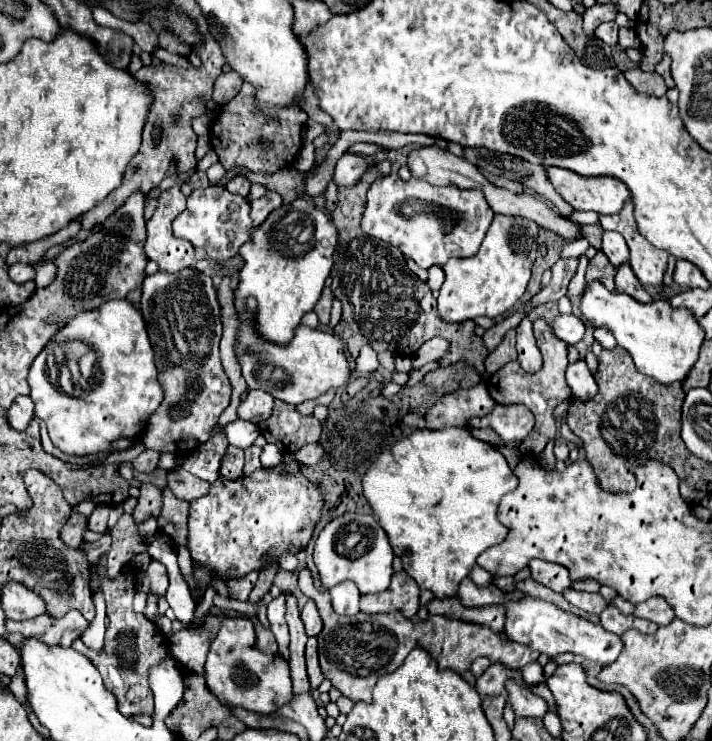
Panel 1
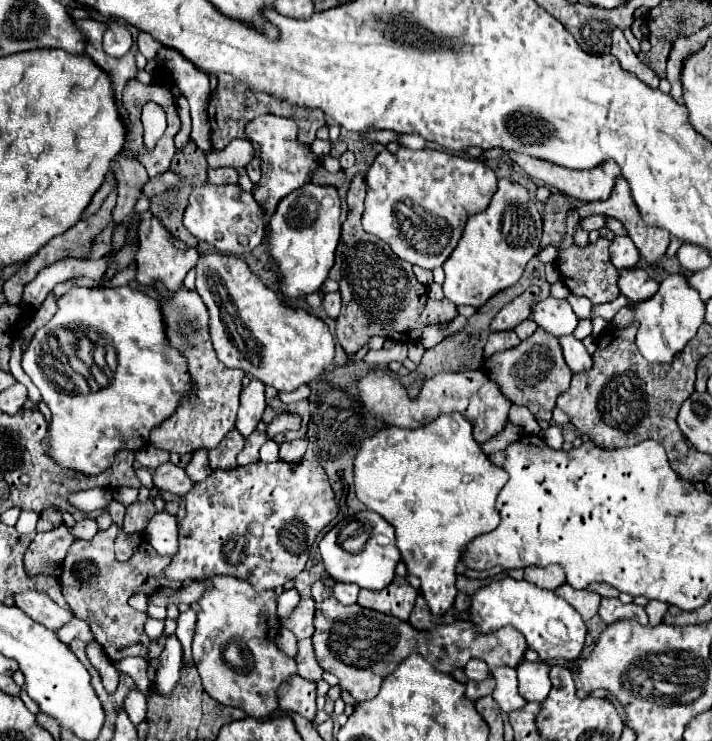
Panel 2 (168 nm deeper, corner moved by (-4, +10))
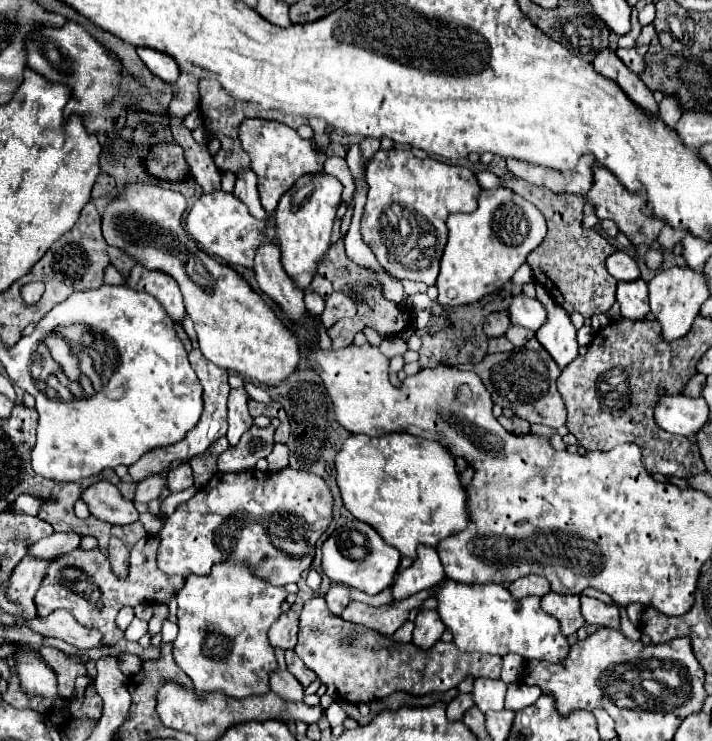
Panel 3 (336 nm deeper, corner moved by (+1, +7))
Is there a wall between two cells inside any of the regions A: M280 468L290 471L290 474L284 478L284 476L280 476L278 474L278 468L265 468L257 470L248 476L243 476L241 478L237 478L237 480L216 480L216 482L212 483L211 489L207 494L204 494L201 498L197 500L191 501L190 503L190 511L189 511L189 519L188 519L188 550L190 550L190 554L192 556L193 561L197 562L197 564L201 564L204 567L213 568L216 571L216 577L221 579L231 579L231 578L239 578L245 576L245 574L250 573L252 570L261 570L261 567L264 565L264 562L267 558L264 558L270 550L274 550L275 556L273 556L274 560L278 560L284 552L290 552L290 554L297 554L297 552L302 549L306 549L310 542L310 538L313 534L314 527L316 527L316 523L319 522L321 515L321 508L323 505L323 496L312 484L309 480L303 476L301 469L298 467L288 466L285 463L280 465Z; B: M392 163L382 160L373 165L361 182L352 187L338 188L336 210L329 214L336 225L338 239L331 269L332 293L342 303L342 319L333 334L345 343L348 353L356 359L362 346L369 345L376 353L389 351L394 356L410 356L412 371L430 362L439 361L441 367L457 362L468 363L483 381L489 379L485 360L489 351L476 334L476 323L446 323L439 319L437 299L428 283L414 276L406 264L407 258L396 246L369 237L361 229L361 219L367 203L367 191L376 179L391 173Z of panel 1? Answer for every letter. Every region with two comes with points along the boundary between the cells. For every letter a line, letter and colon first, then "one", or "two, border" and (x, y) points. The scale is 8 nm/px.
A: one
B: two, border (411, 357), (428, 339), (440, 336), (449, 345), (448, 351), (438, 360)

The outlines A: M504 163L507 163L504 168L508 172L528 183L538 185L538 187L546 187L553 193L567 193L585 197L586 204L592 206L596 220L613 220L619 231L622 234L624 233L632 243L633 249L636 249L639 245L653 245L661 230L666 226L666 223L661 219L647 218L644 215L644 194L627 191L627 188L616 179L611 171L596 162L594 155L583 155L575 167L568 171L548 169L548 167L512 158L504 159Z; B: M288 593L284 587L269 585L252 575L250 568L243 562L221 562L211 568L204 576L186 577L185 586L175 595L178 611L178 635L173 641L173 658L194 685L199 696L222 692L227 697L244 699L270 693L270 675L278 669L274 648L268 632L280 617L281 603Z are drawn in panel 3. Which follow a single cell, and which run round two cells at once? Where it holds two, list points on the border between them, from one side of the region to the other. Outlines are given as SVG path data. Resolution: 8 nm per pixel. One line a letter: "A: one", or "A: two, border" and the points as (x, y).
A: two, border (595, 161), (592, 185), (585, 197)
B: one

